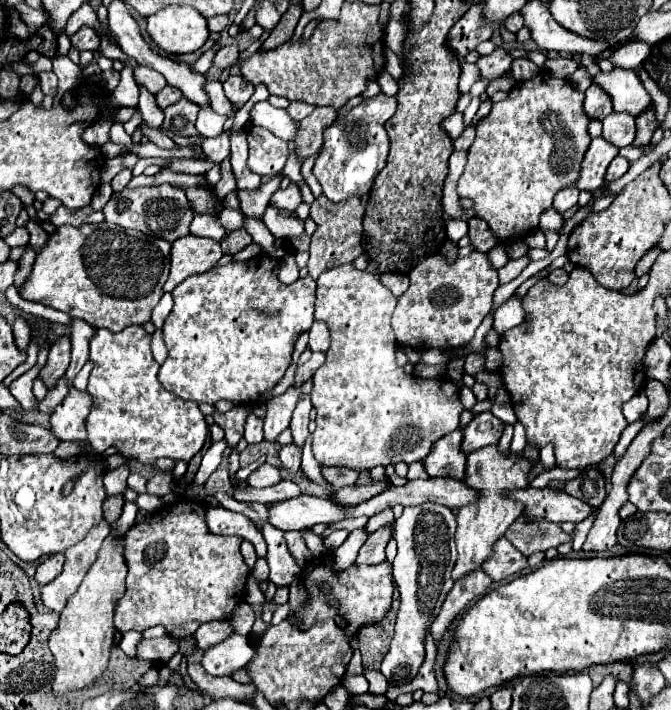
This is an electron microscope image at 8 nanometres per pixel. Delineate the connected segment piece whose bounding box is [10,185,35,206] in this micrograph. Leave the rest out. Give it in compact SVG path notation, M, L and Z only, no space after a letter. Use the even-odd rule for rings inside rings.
M16 185L10 191L18 196L25 206L32 205L35 200L35 194L25 186Z

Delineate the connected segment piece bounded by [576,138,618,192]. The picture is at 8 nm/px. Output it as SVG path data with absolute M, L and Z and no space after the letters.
M594 138L584 154L584 162L580 164L580 178L576 180L578 190L594 192L604 184L604 174L612 158L618 154L618 148L604 138Z

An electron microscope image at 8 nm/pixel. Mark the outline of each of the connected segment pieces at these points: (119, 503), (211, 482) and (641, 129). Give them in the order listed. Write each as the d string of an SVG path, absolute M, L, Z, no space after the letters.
M124 494L108 497L102 506L103 517L109 524L115 522L122 512L125 504Z
M222 458L220 466L218 466L218 468L210 474L210 478L206 480L206 492L208 492L208 496L216 496L218 502L220 502L224 508L245 515L253 521L258 529L262 530L262 521L258 514L246 504L230 498L232 490L234 490L234 488L232 488L232 484L230 484L228 458Z
M638 124L634 146L648 146L652 140L652 134L654 134L654 128L650 124Z

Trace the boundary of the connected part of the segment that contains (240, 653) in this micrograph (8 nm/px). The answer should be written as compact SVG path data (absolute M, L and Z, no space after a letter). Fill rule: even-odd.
M232 634L224 642L208 648L202 656L202 666L212 676L230 676L234 670L246 666L254 656L254 648L250 646L246 636Z

